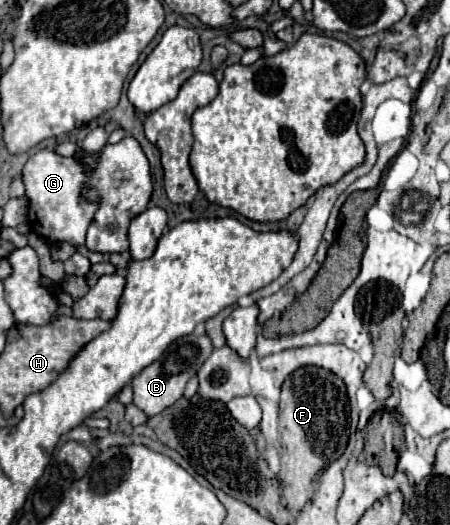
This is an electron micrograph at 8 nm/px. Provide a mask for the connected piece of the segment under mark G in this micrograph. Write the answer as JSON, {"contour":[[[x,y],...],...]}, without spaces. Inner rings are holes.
{"contour":[[[40,150],[26,162],[22,180],[26,184],[26,198],[30,200],[32,230],[48,242],[84,244],[86,228],[94,216],[94,206],[82,198],[82,182],[86,182],[82,166],[78,166],[74,158],[62,158],[52,150]]]}

